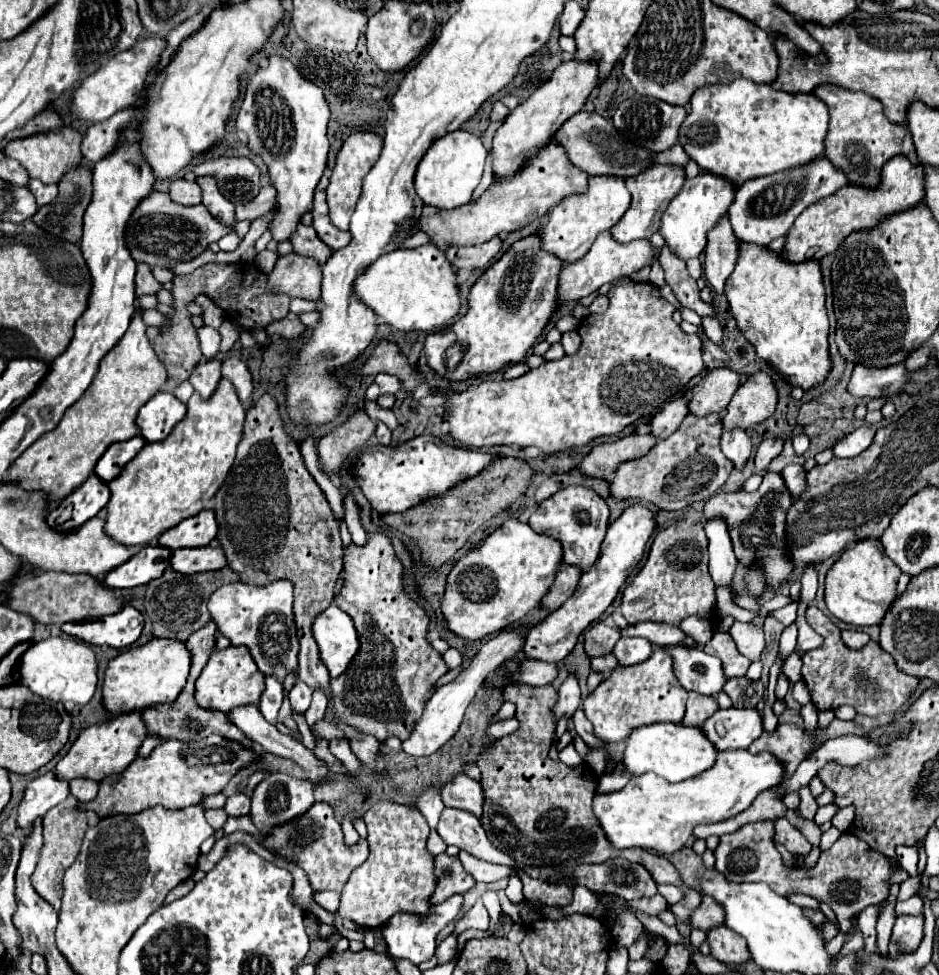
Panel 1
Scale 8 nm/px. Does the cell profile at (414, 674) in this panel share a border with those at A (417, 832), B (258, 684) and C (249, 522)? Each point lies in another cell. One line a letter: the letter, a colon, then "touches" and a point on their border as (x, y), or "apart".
A: apart
B: apart
C: touches (342, 560)

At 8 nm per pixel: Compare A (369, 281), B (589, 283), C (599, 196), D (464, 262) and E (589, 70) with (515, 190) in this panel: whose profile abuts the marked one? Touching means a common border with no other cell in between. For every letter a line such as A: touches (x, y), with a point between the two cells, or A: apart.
A: touches (437, 246)
B: apart
C: touches (566, 197)
D: touches (473, 245)
E: touches (524, 163)

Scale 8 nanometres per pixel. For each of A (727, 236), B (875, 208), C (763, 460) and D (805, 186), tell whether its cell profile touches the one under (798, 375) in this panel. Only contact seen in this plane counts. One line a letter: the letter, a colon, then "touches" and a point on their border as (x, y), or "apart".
A: touches (733, 268)
B: touches (798, 261)
C: apart
D: touches (753, 244)

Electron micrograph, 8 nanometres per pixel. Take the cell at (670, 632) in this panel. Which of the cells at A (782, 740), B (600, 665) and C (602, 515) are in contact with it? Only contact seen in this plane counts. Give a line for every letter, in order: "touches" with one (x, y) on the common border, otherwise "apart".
A: apart
B: apart
C: apart

